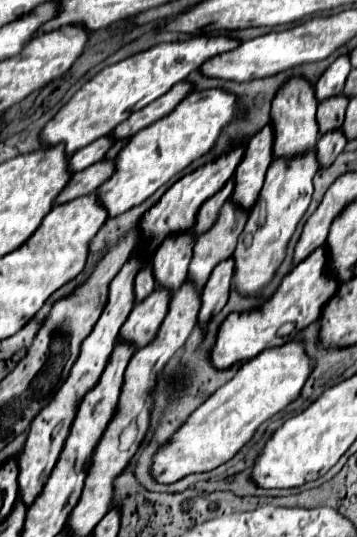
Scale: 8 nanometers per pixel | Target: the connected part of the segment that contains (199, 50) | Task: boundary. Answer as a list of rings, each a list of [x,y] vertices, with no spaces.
[[[196,35],[184,41],[172,41],[172,43],[160,43],[156,47],[150,47],[142,53],[136,53],[116,65],[110,65],[102,69],[98,75],[94,75],[60,111],[58,115],[44,127],[42,141],[44,143],[64,143],[68,153],[74,153],[92,141],[112,133],[122,121],[126,121],[134,111],[146,107],[148,103],[156,101],[172,85],[186,79],[192,71],[200,69],[200,65],[220,53],[232,51],[240,45],[240,39],[228,37],[228,35]]]

